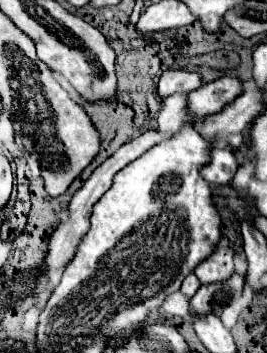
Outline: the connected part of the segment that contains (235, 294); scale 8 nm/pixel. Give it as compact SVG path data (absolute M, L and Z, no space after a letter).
M233 274L225 282L217 282L213 286L201 286L197 294L189 300L189 314L219 314L223 306L239 300L245 290L245 276Z

